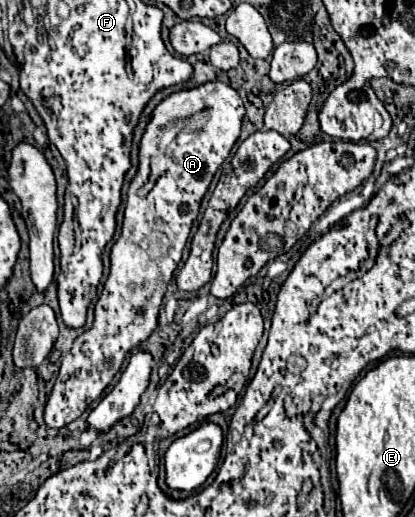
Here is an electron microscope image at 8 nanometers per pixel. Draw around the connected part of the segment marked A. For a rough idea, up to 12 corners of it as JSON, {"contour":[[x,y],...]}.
{"contour":[[221,81],[145,129],[93,327],[45,405],[61,429],[157,327],[191,225],[241,133]]}

